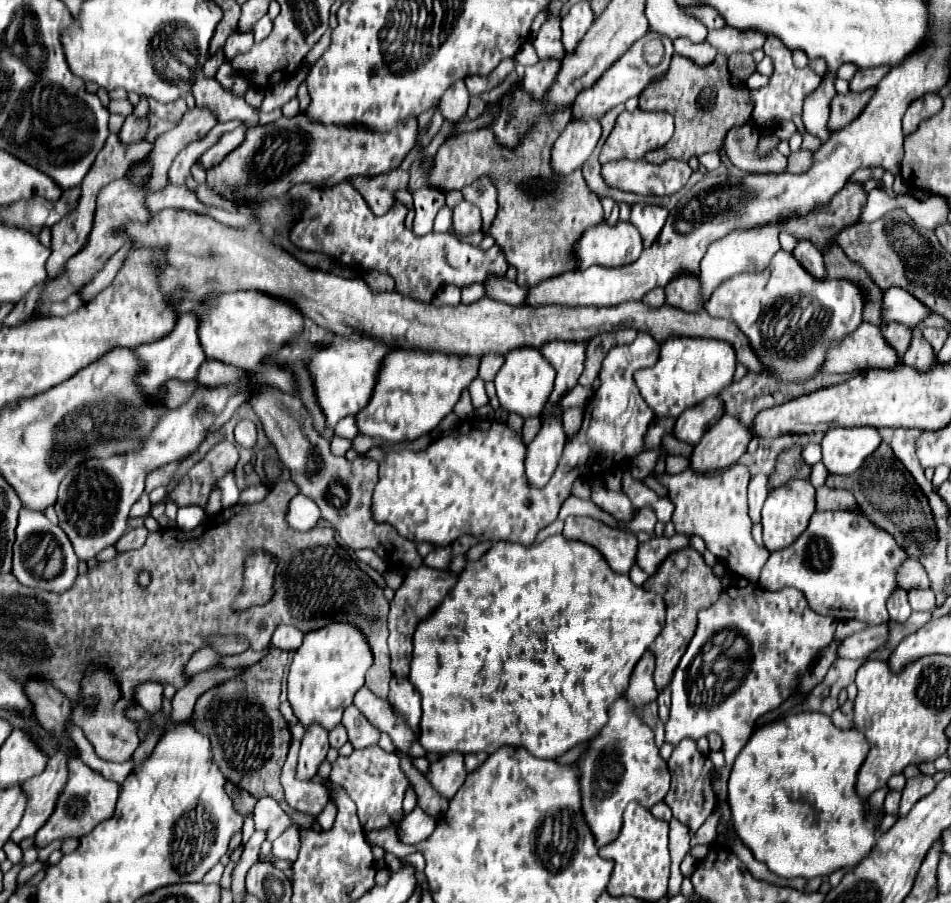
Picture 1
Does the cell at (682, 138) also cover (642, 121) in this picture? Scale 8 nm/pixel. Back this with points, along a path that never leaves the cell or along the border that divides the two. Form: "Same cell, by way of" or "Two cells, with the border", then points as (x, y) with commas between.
Two cells, with the border (639, 108), (648, 112), (667, 112), (674, 118), (675, 126), (671, 140), (664, 147), (648, 152), (648, 155), (644, 156), (644, 158)

